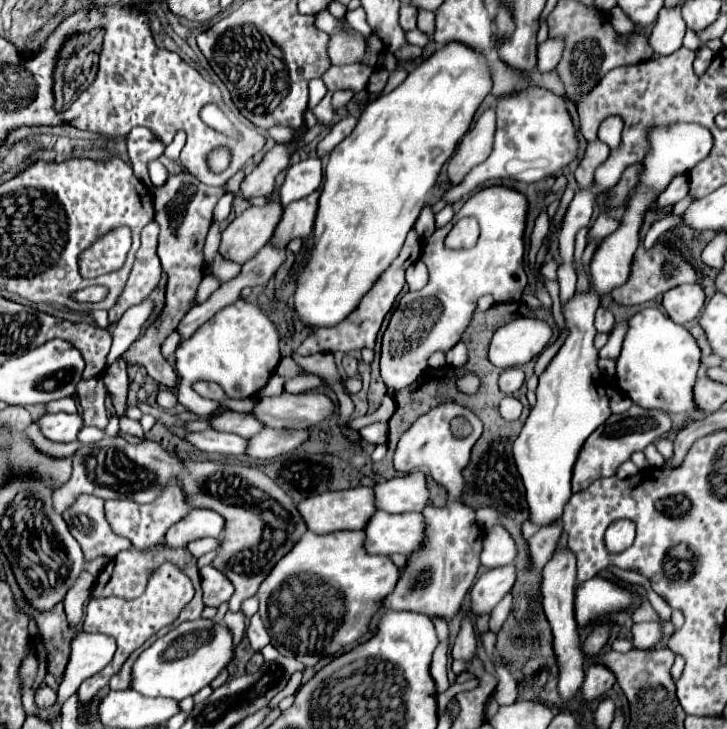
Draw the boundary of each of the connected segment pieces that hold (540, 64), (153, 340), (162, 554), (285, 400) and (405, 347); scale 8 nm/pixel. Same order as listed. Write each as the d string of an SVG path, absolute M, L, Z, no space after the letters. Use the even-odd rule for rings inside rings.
M547 39L537 51L537 71L553 71L563 53L563 39Z
M181 171L177 175L169 175L167 181L159 187L151 187L153 193L153 207L155 207L155 221L159 225L159 245L157 255L161 259L163 271L167 273L167 293L165 293L165 309L159 315L159 319L147 327L145 337L139 337L125 353L123 359L127 365L143 365L151 379L155 379L159 385L167 389L177 387L177 373L175 369L161 357L161 343L165 337L175 331L183 315L191 309L191 303L195 299L197 287L203 279L203 243L207 237L207 231L213 223L213 207L223 195L221 187L207 187L201 181L197 181L191 173Z
M155 545L147 551L139 551L135 547L127 549L127 551L121 551L117 557L112 559L101 574L98 576L96 584L94 585L92 591L92 598L104 598L107 596L121 597L121 599L132 600L143 594L147 587L147 581L151 577L151 573L155 571L155 567L161 567L163 563L175 563L175 567L183 569L189 579L191 579L193 586L195 588L195 595L193 599L182 609L179 617L171 625L164 627L157 634L157 638L163 637L171 629L177 627L184 621L195 620L201 618L201 613L205 608L203 603L203 592L201 588L201 577L197 573L197 565L195 565L195 559L191 557L191 553L181 547L181 549L165 549L161 545Z
M283 391L277 397L267 397L267 399L261 397L255 403L251 415L255 415L265 427L271 427L271 429L309 429L311 425L317 425L323 419L327 419L329 415L333 415L333 403L329 397L325 397L321 393L293 395L293 393Z
M491 185L471 195L455 213L451 223L425 239L421 261L429 269L429 283L421 291L409 291L401 297L399 307L395 309L383 335L381 377L391 395L411 385L423 373L423 369L427 369L427 359L431 353L449 351L461 339L461 333L467 329L473 311L477 309L479 297L493 295L493 299L501 299L501 303L521 299L527 285L527 275L523 269L527 209L529 203L523 193L507 185ZM461 217L477 219L481 225L479 239L471 249L447 249L443 239Z

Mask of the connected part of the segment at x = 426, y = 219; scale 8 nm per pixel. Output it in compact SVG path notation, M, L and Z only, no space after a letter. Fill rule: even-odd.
M425 205L413 227L421 238L428 238L435 230L435 214Z

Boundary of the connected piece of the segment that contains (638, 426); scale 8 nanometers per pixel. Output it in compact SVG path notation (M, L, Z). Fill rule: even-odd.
M639 405L629 407L625 413L611 415L603 425L599 425L587 437L587 443L583 443L583 447L579 451L579 459L575 461L573 479L571 479L573 493L587 489L593 481L597 481L601 477L613 477L617 467L621 463L625 463L631 457L631 453L643 451L647 445L655 443L659 437L667 437L671 429L673 429L671 419L663 411L643 409Z

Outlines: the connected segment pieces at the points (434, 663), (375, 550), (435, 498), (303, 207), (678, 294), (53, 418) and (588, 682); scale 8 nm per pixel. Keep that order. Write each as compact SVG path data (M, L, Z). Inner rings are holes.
M449 640L440 642L432 655L430 675L435 681L437 693L443 693L450 687L447 678L447 653L449 647Z
M377 511L363 531L363 549L369 555L411 555L425 539L425 519L421 513L389 515L385 511Z
M433 479L427 481L427 487L429 487L429 491L431 491L431 503L433 503L433 505L443 505L443 503L447 501L445 489L443 489L441 485L437 485Z
M319 191L311 193L309 197L289 203L289 207L285 207L285 213L275 229L275 235L271 237L271 243L273 245L277 243L279 247L283 247L295 237L311 235L315 213L317 213L317 201L319 201Z
M699 283L679 285L663 293L663 309L667 315L679 323L685 325L689 321L695 321L705 305L705 293Z
M43 413L37 419L39 431L51 439L51 441L59 441L59 443L67 443L67 441L75 441L79 429L83 427L83 419L81 415L69 415L69 413Z
M589 665L589 671L585 673L585 681L581 687L581 695L587 703L597 701L613 687L613 683L615 675L611 675L609 669L605 669L603 665Z

